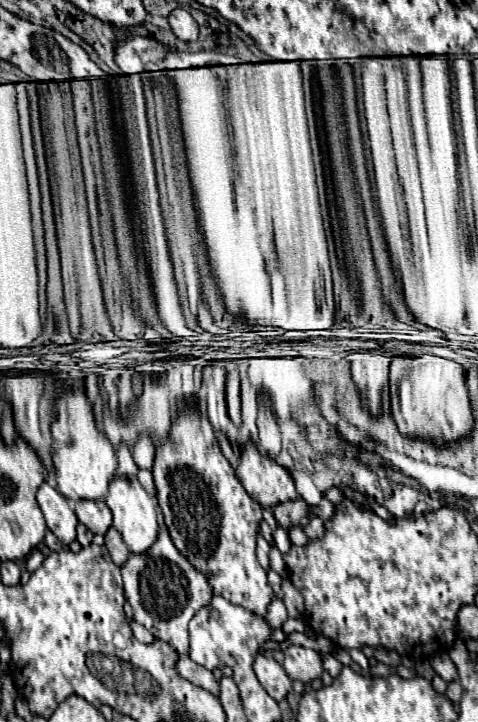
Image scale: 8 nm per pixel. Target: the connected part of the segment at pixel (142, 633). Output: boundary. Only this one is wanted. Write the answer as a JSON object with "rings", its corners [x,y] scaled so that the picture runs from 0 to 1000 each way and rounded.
{"rings":[[[276,857],[276,874],[280,874],[280,882],[289,885],[289,888],[297,888],[297,891],[318,891],[322,888],[322,880],[301,868],[301,866],[293,866],[293,863],[285,863],[280,857]]]}

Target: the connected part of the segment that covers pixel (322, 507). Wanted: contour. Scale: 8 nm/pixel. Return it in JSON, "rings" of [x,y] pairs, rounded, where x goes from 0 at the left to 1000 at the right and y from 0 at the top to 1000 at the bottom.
{"rings":[[[678,691],[665,702],[649,702],[649,708],[653,708],[653,716],[665,713],[665,716],[674,716],[678,722],[686,722],[686,719],[699,713],[703,702],[699,702],[699,697],[690,697],[686,691]]]}

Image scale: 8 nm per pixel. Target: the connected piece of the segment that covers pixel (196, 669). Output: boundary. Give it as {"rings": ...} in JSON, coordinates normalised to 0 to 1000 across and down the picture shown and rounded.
{"rings":[[[377,910],[372,918],[368,918],[368,927],[372,927],[372,932],[377,932],[381,938],[389,938],[393,943],[402,943],[406,949],[439,957],[444,963],[460,963],[460,949],[456,949],[456,943],[448,940],[444,929],[418,924],[414,918],[402,918],[397,910]]]}

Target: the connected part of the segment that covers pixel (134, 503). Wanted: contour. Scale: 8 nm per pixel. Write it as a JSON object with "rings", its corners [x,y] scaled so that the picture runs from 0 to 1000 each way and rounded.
{"rings":[[[238,661],[230,666],[230,677],[222,686],[222,699],[230,702],[238,713],[238,730],[251,735],[259,752],[276,766],[301,766],[318,752],[326,752],[331,744],[331,724],[326,724],[326,702],[314,691],[314,686],[297,677],[297,672],[285,663],[255,663]]]}

